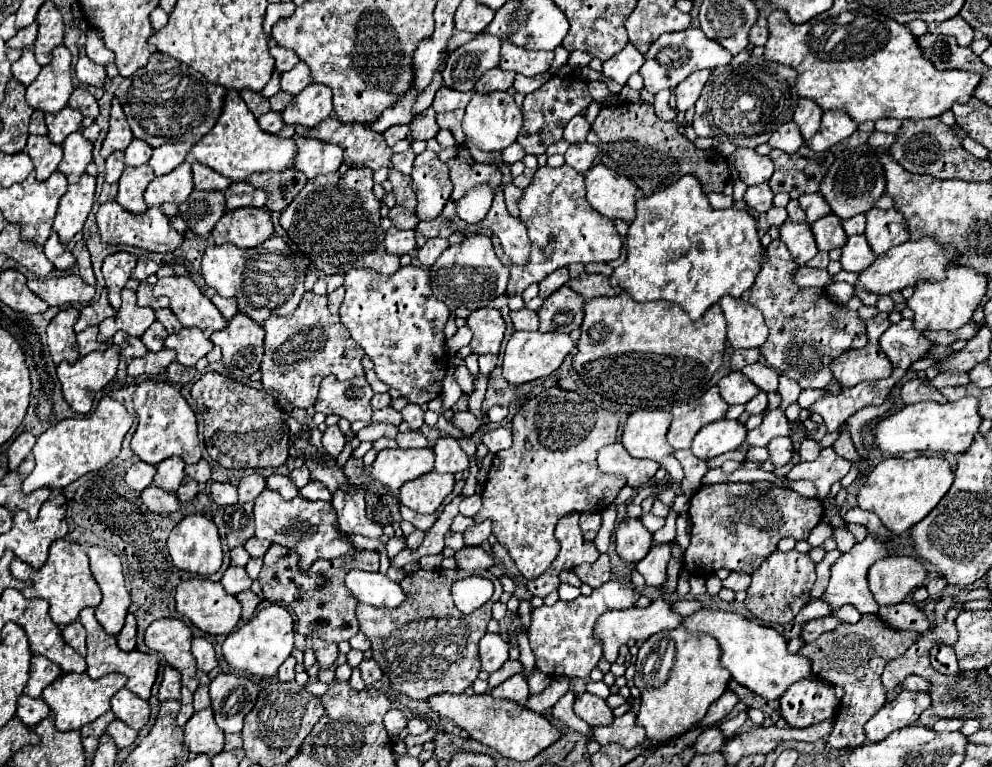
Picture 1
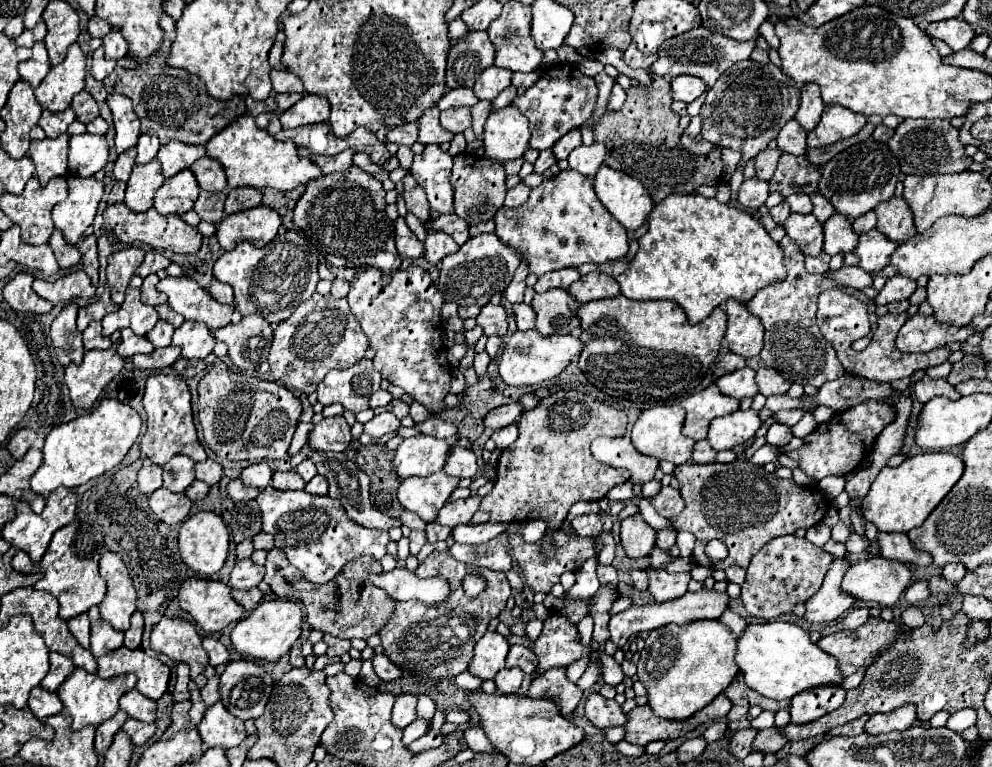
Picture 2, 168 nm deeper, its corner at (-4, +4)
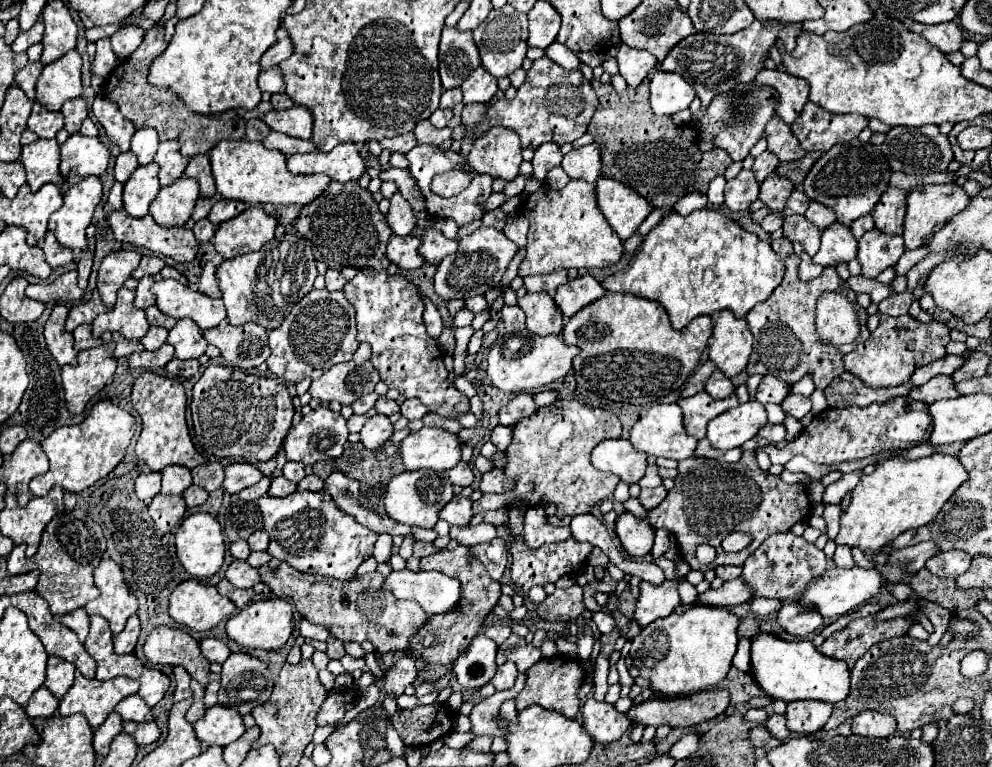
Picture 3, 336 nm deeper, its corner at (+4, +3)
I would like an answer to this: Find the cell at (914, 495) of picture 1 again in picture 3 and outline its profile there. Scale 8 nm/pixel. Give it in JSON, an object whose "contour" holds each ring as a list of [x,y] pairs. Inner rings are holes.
{"contour":[[[934,453],[916,461],[908,461],[902,457],[892,457],[886,461],[880,461],[876,465],[876,471],[872,475],[862,475],[858,485],[854,487],[854,495],[852,495],[852,503],[848,507],[846,513],[842,513],[842,523],[840,523],[840,533],[834,539],[840,545],[856,545],[862,551],[880,551],[886,543],[894,541],[900,533],[908,531],[908,529],[918,529],[922,525],[926,525],[928,521],[932,521],[936,517],[936,513],[942,509],[942,505],[948,501],[948,497],[952,495],[952,491],[956,491],[956,487],[960,487],[960,483],[964,483],[964,479],[968,479],[968,471],[964,469],[964,465],[960,463],[958,457],[952,455],[942,455],[942,453]]]}

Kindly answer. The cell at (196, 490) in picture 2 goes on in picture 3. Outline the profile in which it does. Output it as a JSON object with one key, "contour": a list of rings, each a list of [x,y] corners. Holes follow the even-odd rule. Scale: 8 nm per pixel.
{"contour":[[[190,485],[182,493],[182,497],[184,497],[184,501],[186,501],[188,507],[196,507],[196,505],[202,505],[208,499],[208,493],[202,487],[198,487],[198,485]]]}

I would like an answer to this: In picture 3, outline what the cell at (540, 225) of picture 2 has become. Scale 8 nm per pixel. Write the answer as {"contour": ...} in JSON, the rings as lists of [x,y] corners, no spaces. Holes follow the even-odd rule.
{"contour":[[[570,181],[562,189],[542,185],[526,197],[520,213],[530,221],[526,257],[520,263],[518,275],[542,275],[560,269],[592,269],[616,263],[624,249],[620,237],[612,231],[596,203],[596,185],[586,181]]]}

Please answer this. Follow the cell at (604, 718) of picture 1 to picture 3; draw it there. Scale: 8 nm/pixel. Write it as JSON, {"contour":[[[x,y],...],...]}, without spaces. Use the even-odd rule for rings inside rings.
{"contour":[[[590,697],[582,705],[582,725],[598,743],[610,743],[622,737],[622,733],[632,725],[632,721],[614,709],[614,705],[598,703]]]}

